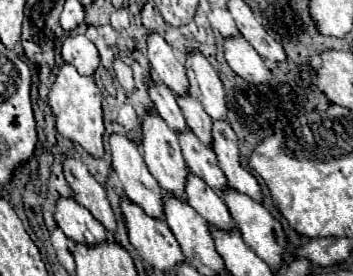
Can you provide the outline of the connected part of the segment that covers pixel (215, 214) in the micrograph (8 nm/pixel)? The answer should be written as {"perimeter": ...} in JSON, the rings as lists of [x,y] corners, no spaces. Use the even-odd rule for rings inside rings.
{"perimeter":[[[188,175],[186,201],[208,221],[208,225],[222,231],[234,229],[234,219],[230,217],[224,199],[214,189],[210,189],[200,177]]]}

